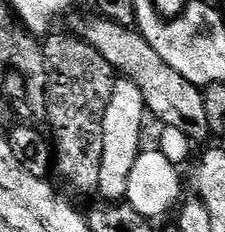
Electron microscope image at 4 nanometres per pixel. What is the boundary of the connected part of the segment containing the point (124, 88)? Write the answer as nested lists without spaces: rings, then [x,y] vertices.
[[[127,77],[117,78],[110,105],[106,105],[106,117],[102,121],[102,169],[98,173],[96,191],[104,201],[120,201],[128,194],[130,169],[138,161],[142,150],[140,134],[144,131],[146,108],[136,82]]]

